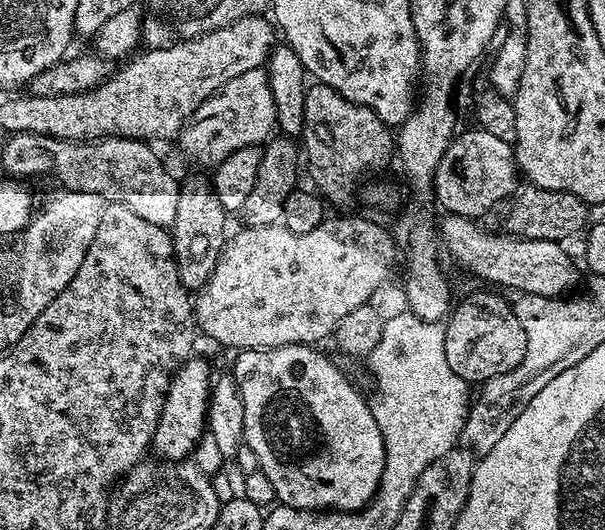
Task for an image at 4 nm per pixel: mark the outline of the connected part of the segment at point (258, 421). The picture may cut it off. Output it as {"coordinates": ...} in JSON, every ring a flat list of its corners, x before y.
{"coordinates":[[285,344,279,348,247,348,239,351,234,360,232,375,238,384,240,398,244,398,244,434,245,443,252,448,258,459,258,467,262,473,272,481,278,504,286,504,290,508,301,508,304,512,321,513,323,510,337,510,339,512,356,512,366,507,374,499,378,491,378,483,382,477,386,447,382,441,380,428,376,426,376,418,372,414,370,404,354,389,354,384,346,380,346,376,322,353,317,347,309,344]]}

